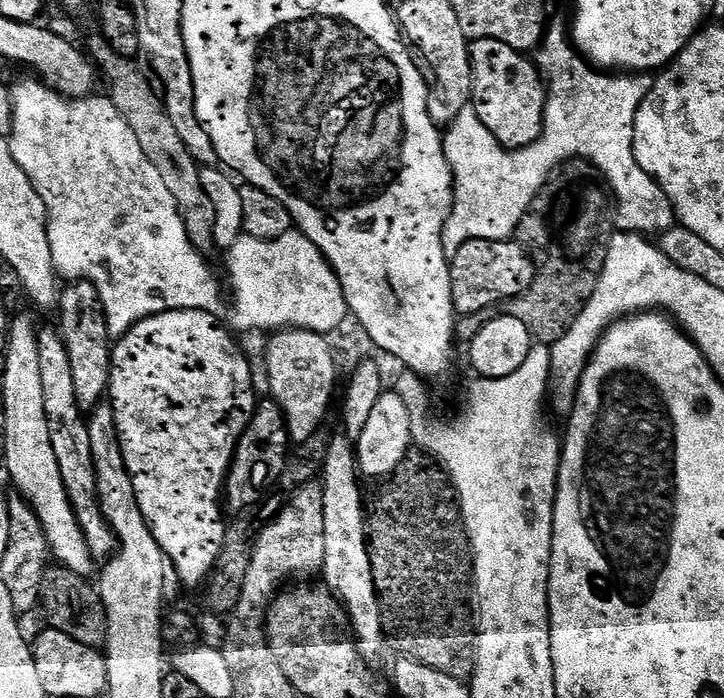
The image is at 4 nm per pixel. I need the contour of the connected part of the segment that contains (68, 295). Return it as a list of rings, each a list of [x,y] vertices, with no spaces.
[[[77,279],[67,285],[68,289],[58,296],[58,313],[60,324],[58,331],[66,346],[66,355],[70,357],[70,375],[74,377],[74,398],[78,398],[81,410],[91,410],[101,403],[108,390],[108,374],[112,371],[112,348],[108,334],[108,320],[104,316],[104,308],[100,305],[100,295],[96,287],[88,280]]]

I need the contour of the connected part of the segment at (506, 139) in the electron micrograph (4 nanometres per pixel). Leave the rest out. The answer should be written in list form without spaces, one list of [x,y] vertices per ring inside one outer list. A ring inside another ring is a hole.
[[[482,38],[469,43],[468,53],[472,59],[472,99],[471,107],[476,109],[478,118],[490,134],[506,149],[524,148],[540,136],[544,128],[544,97],[546,89],[540,69],[527,55],[515,52],[506,42],[494,38]]]

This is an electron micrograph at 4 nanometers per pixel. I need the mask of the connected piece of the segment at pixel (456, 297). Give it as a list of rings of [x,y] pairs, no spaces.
[[[515,239],[468,240],[450,257],[452,305],[460,316],[469,316],[483,308],[496,308],[521,296],[532,285],[535,273],[528,251]]]

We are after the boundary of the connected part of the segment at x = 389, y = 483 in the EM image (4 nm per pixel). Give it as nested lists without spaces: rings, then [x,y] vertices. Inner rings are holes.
[[[409,450],[406,458],[402,458],[402,462],[398,462],[395,470],[390,475],[383,477],[379,484],[380,489],[373,494],[372,500],[370,496],[366,504],[364,537],[368,543],[372,581],[378,598],[382,630],[387,643],[391,647],[393,644],[400,651],[400,654],[410,654],[411,659],[430,670],[438,670],[442,674],[461,682],[471,681],[472,671],[476,668],[476,634],[478,631],[478,624],[474,619],[474,548],[468,542],[468,531],[464,529],[464,519],[460,516],[460,502],[455,488],[452,487],[451,480],[448,479],[445,465],[423,450]]]

